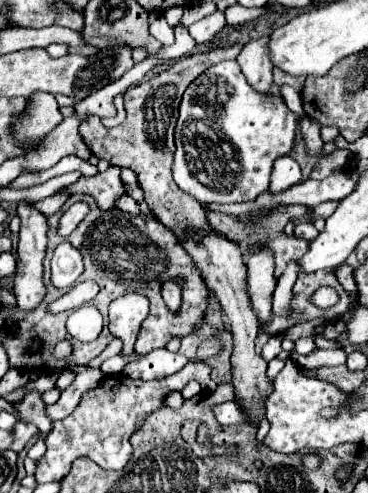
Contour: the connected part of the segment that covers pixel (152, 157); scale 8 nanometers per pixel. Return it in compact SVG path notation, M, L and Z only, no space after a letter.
M235 43L225 49L219 47L219 49L211 49L207 53L193 53L185 59L179 59L167 71L163 71L155 77L149 77L145 83L129 87L123 95L127 119L119 127L107 129L101 125L101 119L95 115L83 119L79 125L79 133L85 141L85 145L91 149L91 153L95 153L99 159L109 159L111 165L127 167L137 173L139 185L145 191L145 201L147 201L151 213L163 225L167 225L175 231L183 231L183 227L187 227L187 225L207 229L207 219L205 219L205 211L203 211L201 203L195 197L181 191L177 187L177 183L173 183L173 177L171 177L171 161L173 161L173 153L175 153L175 123L177 123L177 115L179 115L181 97L183 97L185 89L189 87L189 83L195 81L199 73L203 73L207 67L211 67L215 63L235 59L241 49L243 49L243 43Z

